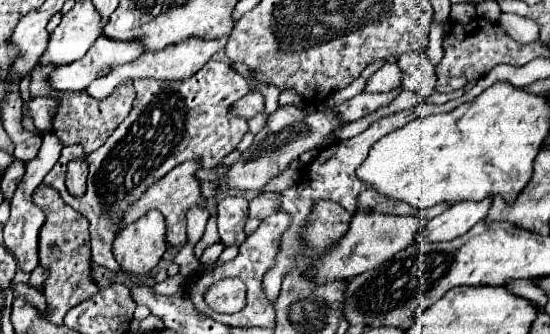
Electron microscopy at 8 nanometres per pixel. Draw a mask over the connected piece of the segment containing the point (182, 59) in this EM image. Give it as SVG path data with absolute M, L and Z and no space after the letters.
M187 38L187 42L179 42L179 46L167 46L167 50L157 50L155 54L143 54L141 58L137 58L135 62L123 64L113 68L111 72L103 74L101 78L97 78L95 82L91 82L87 86L87 92L93 98L105 98L111 94L111 90L115 90L121 82L125 80L137 80L137 78L157 78L157 80L185 80L191 78L199 68L203 68L215 52L223 50L223 46L227 46L227 38L215 38L215 40L207 40L207 38Z

